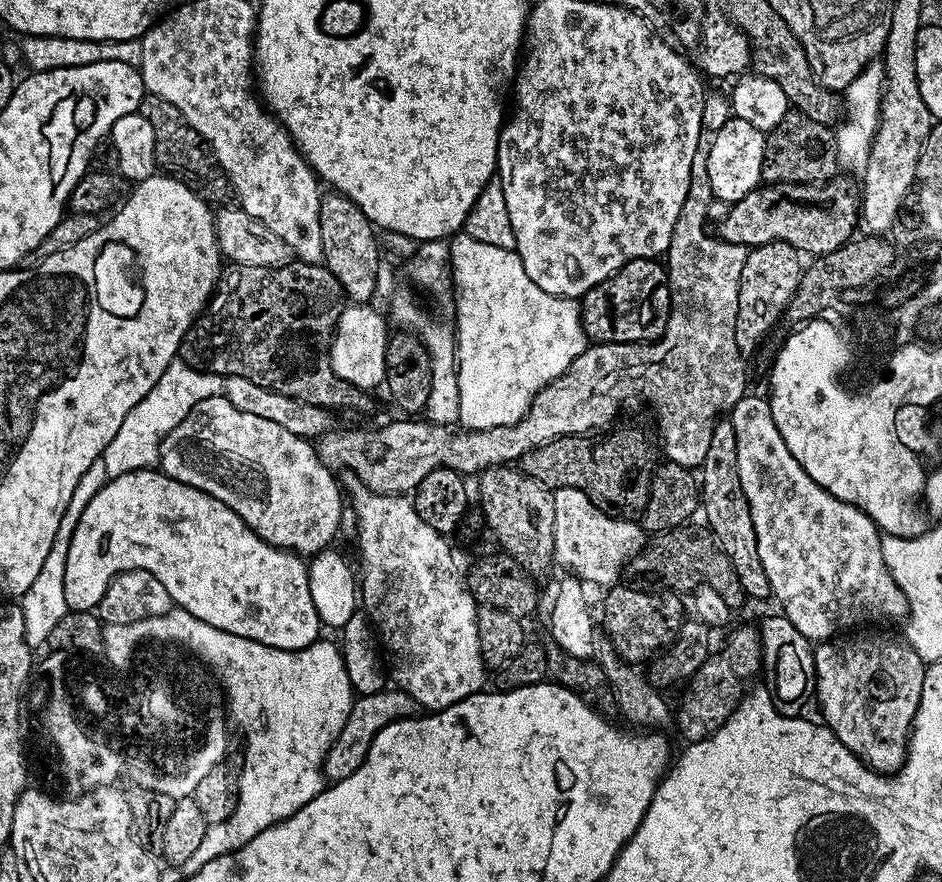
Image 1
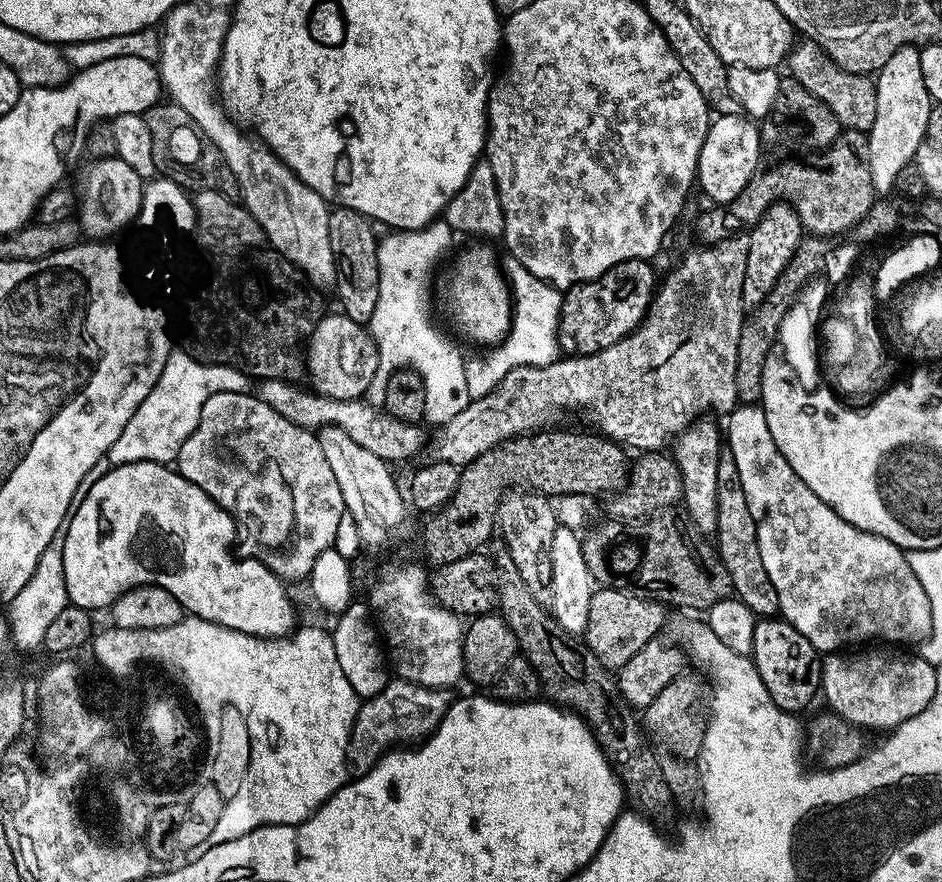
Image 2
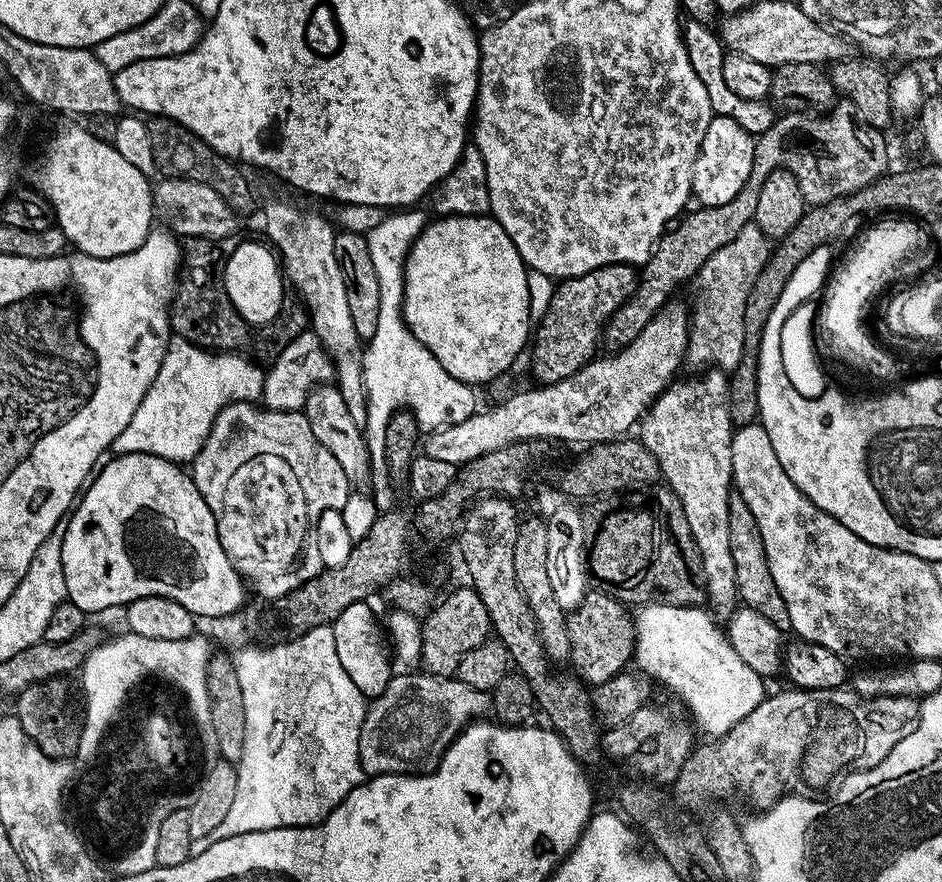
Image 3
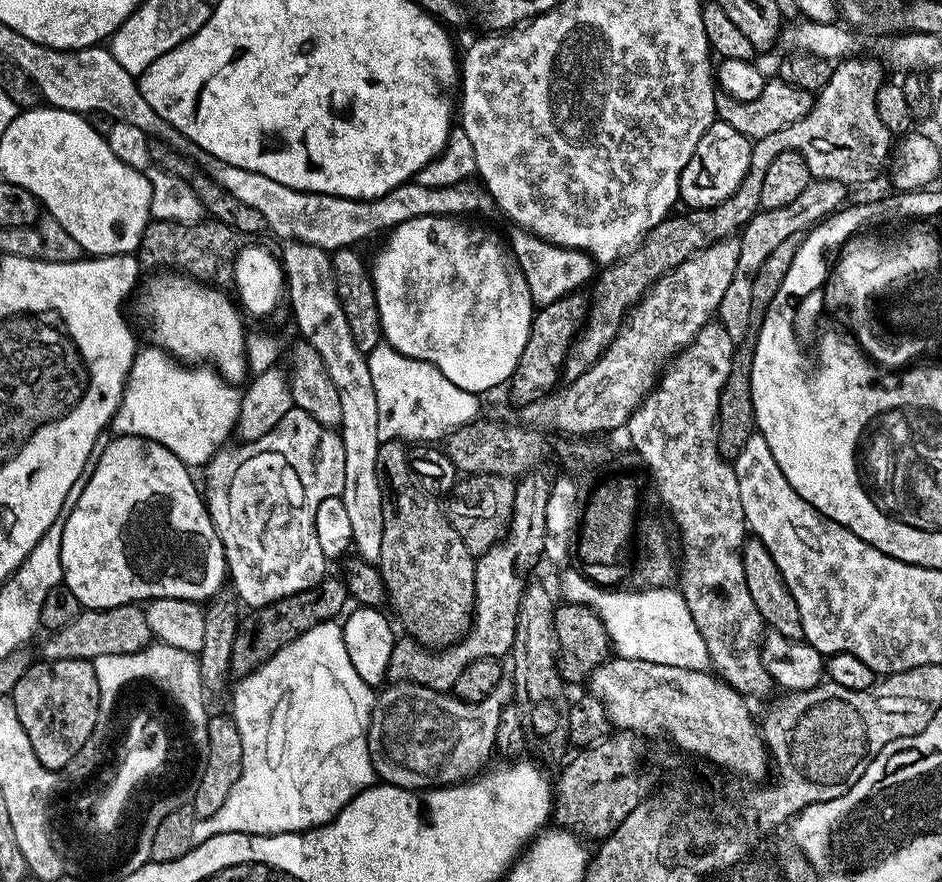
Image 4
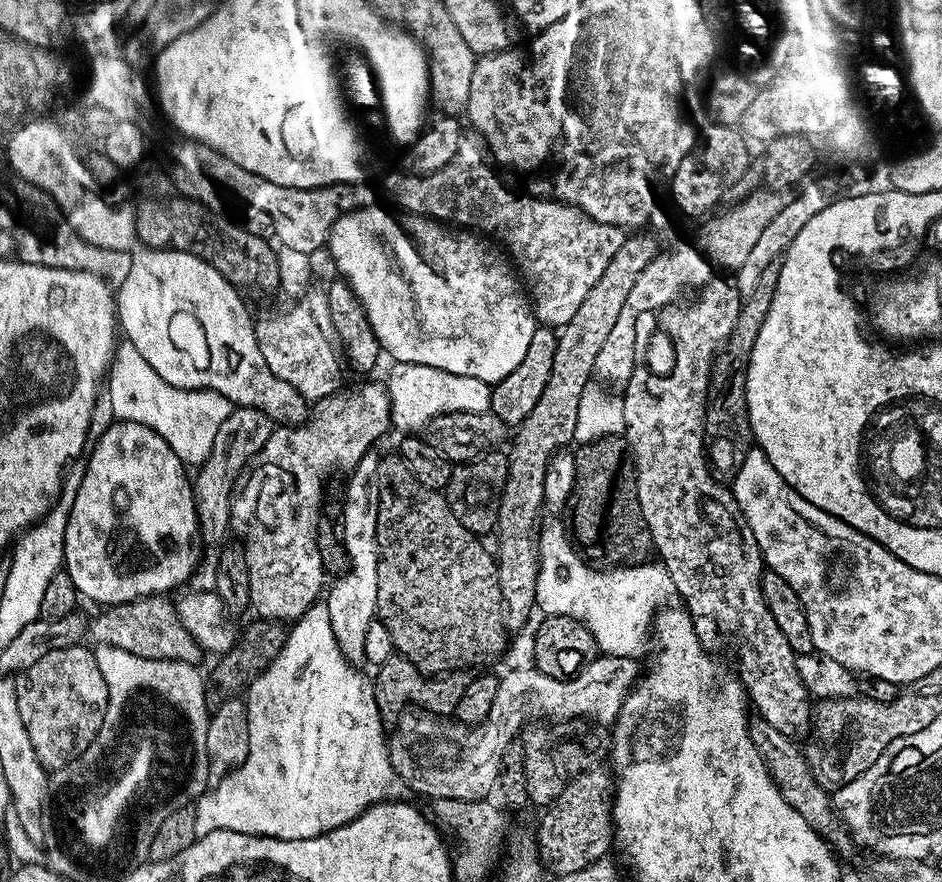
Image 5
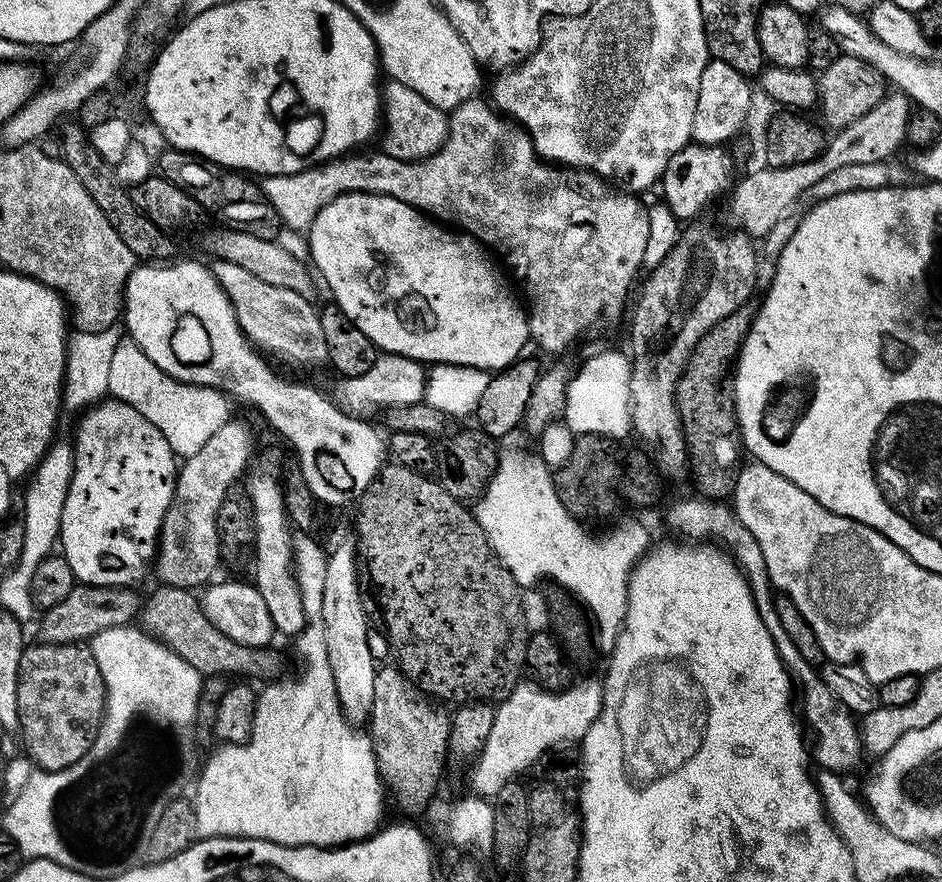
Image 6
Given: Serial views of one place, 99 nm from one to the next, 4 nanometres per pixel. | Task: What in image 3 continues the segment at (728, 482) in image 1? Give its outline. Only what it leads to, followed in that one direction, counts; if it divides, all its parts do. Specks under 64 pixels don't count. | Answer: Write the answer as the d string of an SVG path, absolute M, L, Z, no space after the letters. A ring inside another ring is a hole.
M734 494L730 502L730 554L734 558L734 578L739 603L745 608L762 614L774 627L781 630L791 629L790 610L786 610L786 598L778 590L778 582L774 582L774 574L770 574L770 563L766 558L766 546L762 542L762 533L758 530L758 520L746 502Z

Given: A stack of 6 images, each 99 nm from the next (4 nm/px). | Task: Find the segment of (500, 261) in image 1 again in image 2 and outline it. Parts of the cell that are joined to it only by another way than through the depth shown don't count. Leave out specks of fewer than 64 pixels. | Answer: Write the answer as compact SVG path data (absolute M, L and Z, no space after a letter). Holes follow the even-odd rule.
M505 259L502 267L508 287L512 290L512 325L508 335L499 344L487 349L488 356L469 359L465 363L466 386L472 398L481 398L493 392L502 378L506 378L506 374L518 366L525 364L541 368L552 364L561 355L560 343L556 337L556 327L560 321L561 289L543 284L514 259Z

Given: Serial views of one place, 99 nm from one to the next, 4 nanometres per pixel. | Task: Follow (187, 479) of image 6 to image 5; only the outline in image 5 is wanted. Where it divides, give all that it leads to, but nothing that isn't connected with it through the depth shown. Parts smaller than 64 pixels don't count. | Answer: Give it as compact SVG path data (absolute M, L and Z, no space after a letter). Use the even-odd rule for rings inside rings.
M233 407L230 418L222 422L218 429L218 435L214 438L214 446L210 446L210 454L205 458L204 463L199 465L197 476L194 476L194 495L196 498L196 518L200 521L200 534L205 541L212 540L215 536L220 536L224 532L224 527L229 527L232 519L232 493L236 486L236 481L240 479L240 474L255 456L266 446L270 434L274 430L274 421L264 412L259 412L257 408L237 408Z

